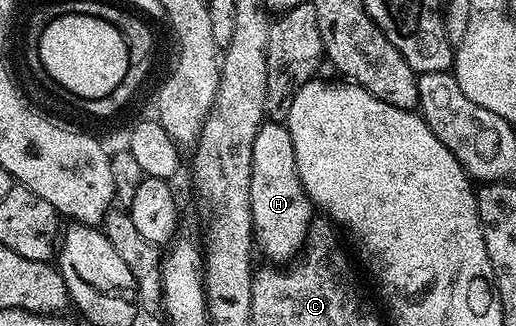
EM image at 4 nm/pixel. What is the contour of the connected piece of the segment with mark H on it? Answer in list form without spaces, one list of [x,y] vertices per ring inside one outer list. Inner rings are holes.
[[[264,122],[259,128],[256,134],[256,142],[252,142],[252,178],[250,179],[250,209],[252,210],[252,226],[254,227],[254,243],[262,252],[267,256],[267,261],[273,262],[275,265],[282,266],[287,262],[294,259],[302,250],[302,245],[306,242],[306,231],[310,228],[310,222],[312,219],[312,205],[309,200],[306,199],[306,192],[302,188],[300,182],[300,176],[296,170],[296,154],[292,150],[292,138],[290,137],[290,131],[286,128],[285,123],[282,122]]]

